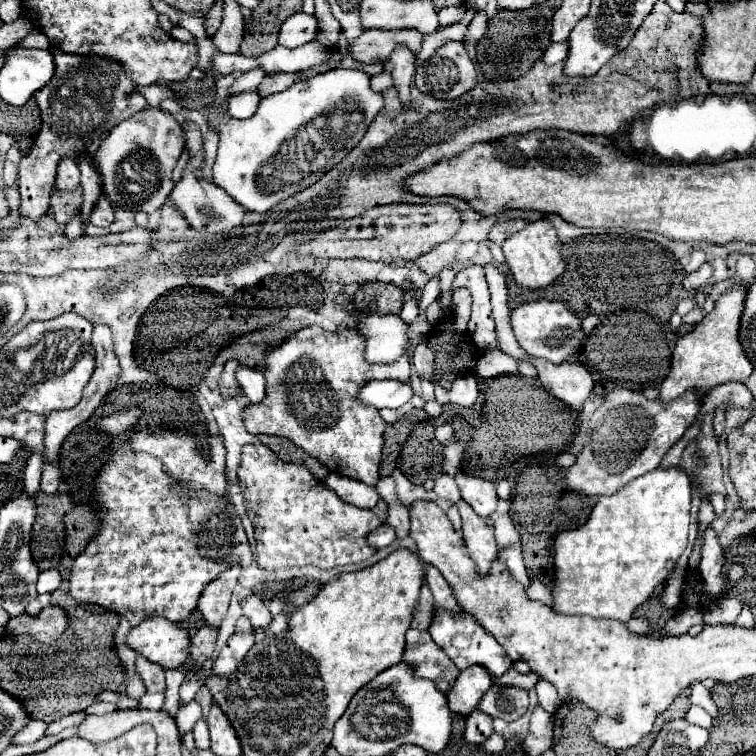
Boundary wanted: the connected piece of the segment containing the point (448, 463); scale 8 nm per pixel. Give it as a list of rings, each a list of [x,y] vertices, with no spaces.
[[[454,434],[454,442],[450,442],[446,448],[444,448],[444,474],[456,474],[460,470],[460,464],[462,464],[462,454],[464,454],[464,446],[458,442],[458,434]]]

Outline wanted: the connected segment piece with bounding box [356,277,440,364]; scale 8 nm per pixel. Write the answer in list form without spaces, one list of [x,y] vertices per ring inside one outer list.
[[[431,278],[422,293],[419,303],[420,313],[418,320],[412,326],[404,324],[402,318],[400,316],[394,316],[394,314],[388,314],[388,316],[364,314],[364,318],[356,318],[356,330],[366,338],[366,358],[368,358],[368,362],[374,362],[374,364],[390,364],[390,362],[396,362],[396,358],[400,358],[400,354],[408,352],[406,346],[410,346],[410,342],[422,342],[422,338],[426,338],[428,332],[432,330],[432,324],[426,320],[426,309],[438,299],[439,294],[440,278]]]

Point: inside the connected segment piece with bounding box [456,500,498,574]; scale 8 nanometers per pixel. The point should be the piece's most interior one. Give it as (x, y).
(478, 532)

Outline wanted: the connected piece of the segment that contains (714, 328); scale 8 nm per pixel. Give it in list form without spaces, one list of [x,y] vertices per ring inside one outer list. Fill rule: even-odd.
[[[736,284],[728,288],[718,300],[710,314],[704,316],[704,320],[688,334],[684,334],[676,346],[672,356],[672,368],[666,380],[660,388],[660,400],[672,400],[684,394],[688,388],[698,388],[700,392],[710,392],[714,386],[722,382],[746,382],[748,376],[754,372],[752,362],[746,358],[746,352],[742,350],[742,344],[738,340],[740,330],[740,316],[744,312],[744,298],[748,294],[748,288],[742,284]]]

